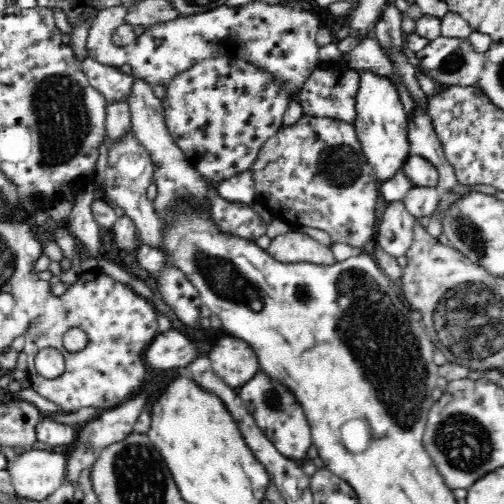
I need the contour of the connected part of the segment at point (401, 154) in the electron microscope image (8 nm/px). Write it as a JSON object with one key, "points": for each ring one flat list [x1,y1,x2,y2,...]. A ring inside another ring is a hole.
{"points":[[370,71,362,73,361,87,356,97,357,117,354,128,360,141,362,154,372,167,372,176,383,183,394,178,410,158,409,120,400,95,394,85]]}

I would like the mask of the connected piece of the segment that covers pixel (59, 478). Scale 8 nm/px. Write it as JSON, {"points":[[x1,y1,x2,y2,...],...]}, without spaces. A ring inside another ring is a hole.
{"points":[[32,449,17,454,7,465,18,493,30,500,46,500,65,482,68,453]]}

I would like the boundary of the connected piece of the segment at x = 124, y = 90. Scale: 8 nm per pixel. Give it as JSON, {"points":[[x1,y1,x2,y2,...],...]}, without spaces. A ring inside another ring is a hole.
{"points":[[88,55,81,61,81,67,87,74,90,85,103,92,108,101,112,98,126,98,132,77,125,74,120,66,102,64]]}

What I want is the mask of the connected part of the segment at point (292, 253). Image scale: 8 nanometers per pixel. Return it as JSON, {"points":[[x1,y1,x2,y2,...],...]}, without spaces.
{"points":[[296,230,272,238,267,252,281,262,306,261,322,264,336,262,331,248,322,246,320,242,316,242,308,234]]}

